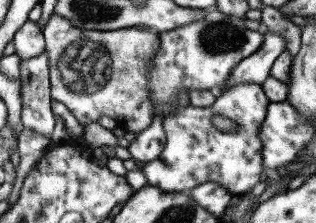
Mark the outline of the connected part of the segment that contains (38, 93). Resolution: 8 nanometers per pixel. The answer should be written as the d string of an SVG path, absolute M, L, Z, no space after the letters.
M47 51L20 60L19 80L21 84L20 123L24 130L50 139L55 125L50 110L50 83L48 78Z

